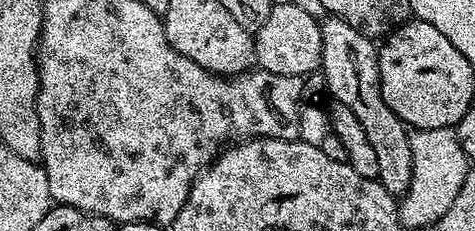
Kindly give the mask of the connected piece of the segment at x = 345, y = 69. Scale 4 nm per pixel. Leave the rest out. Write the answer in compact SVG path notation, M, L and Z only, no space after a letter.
M332 16L326 17L321 22L321 65L319 70L320 73L325 73L325 86L333 93L332 97L338 102L347 104L347 108L355 112L359 124L363 124L363 132L367 132L367 141L371 143L371 148L379 160L377 181L383 184L383 188L387 188L389 194L400 196L407 192L411 184L411 140L409 139L411 130L403 120L399 120L399 116L395 116L395 112L391 112L391 108L387 108L383 100L377 51L378 47L374 39L363 36L363 32L351 28L351 24Z

